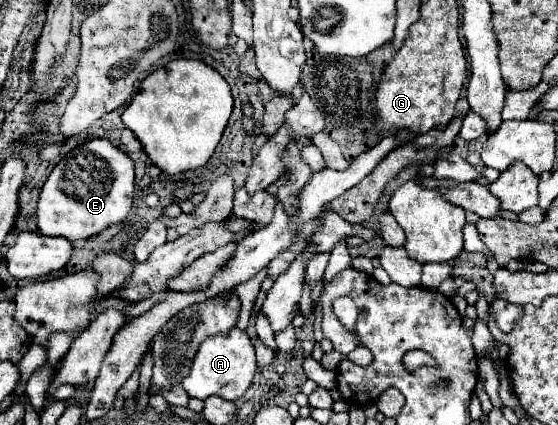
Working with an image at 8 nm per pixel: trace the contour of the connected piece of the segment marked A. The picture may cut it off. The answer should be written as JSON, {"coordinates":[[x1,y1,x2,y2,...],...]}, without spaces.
{"coordinates":[[234,327,234,329,230,329,230,333,226,337,224,335,208,337,200,345,200,349,194,357,190,375,182,381,182,385,190,397,206,399,210,395,218,395,222,399,236,401,248,391,256,371,258,371,258,365,256,365,256,355,254,355,250,337,246,335,246,331]]}

